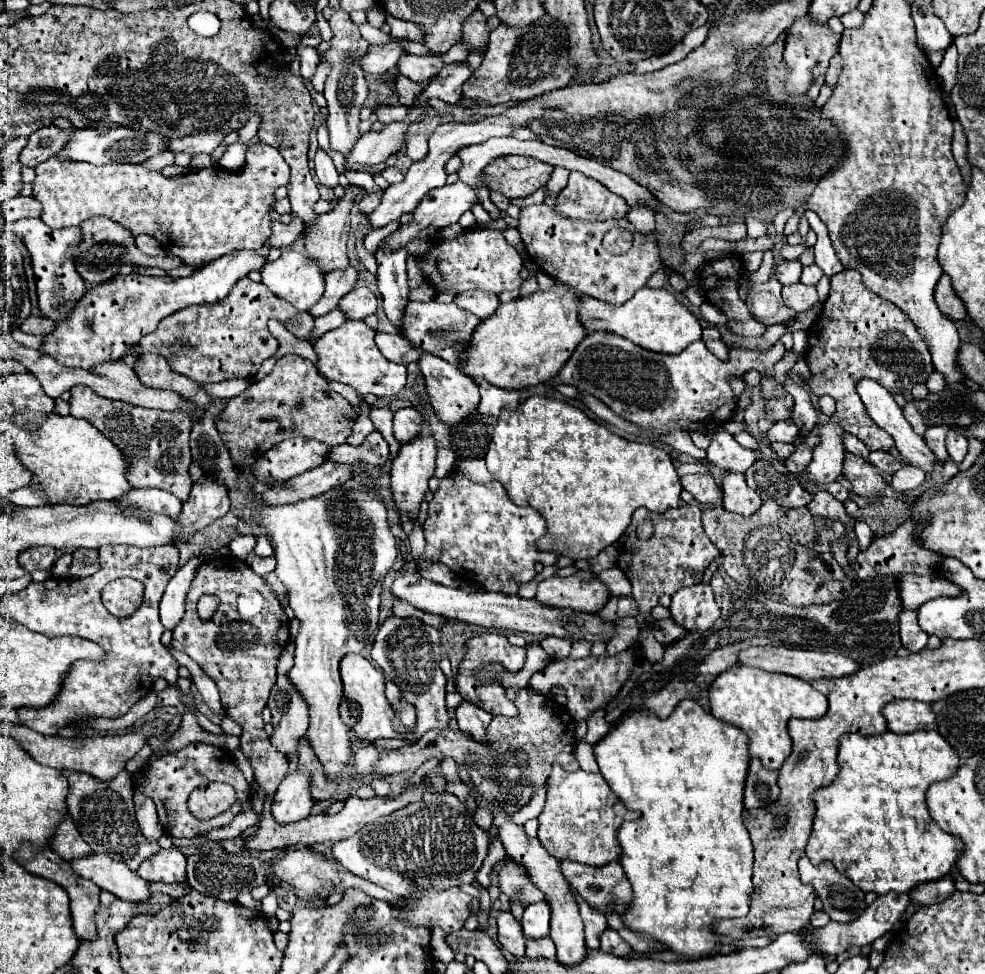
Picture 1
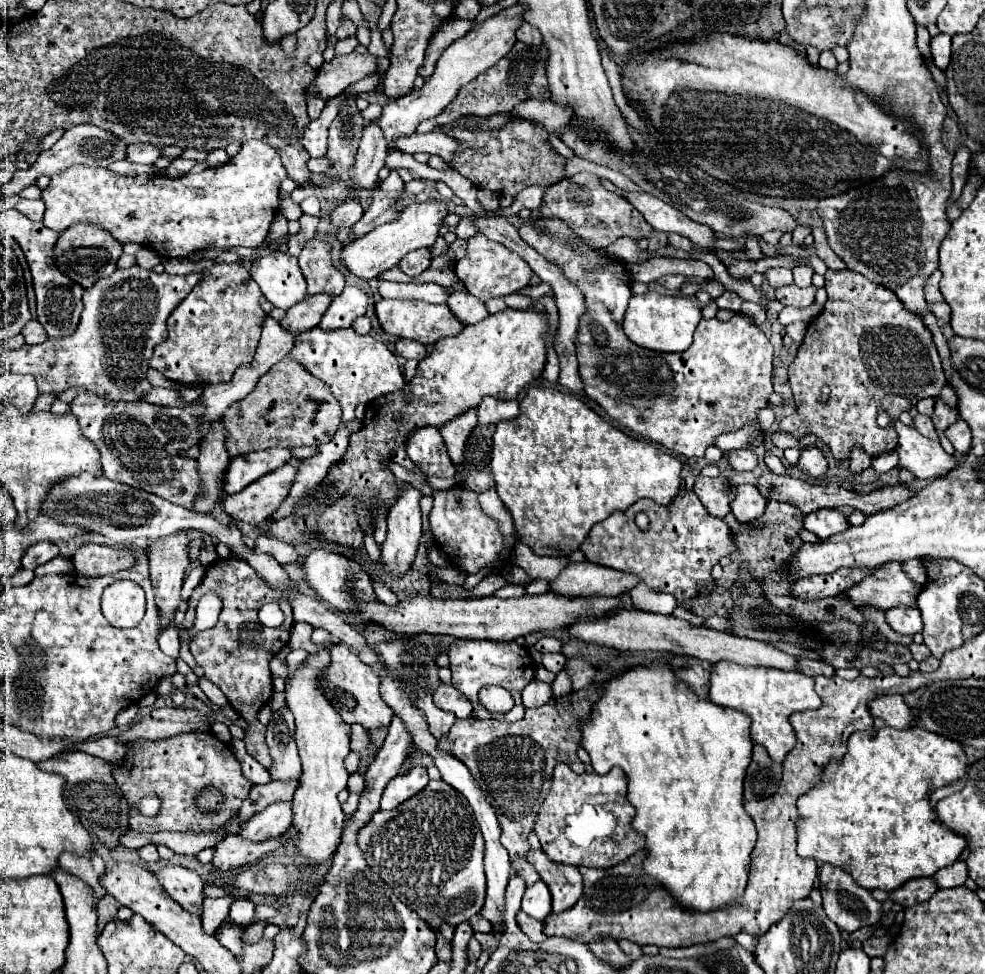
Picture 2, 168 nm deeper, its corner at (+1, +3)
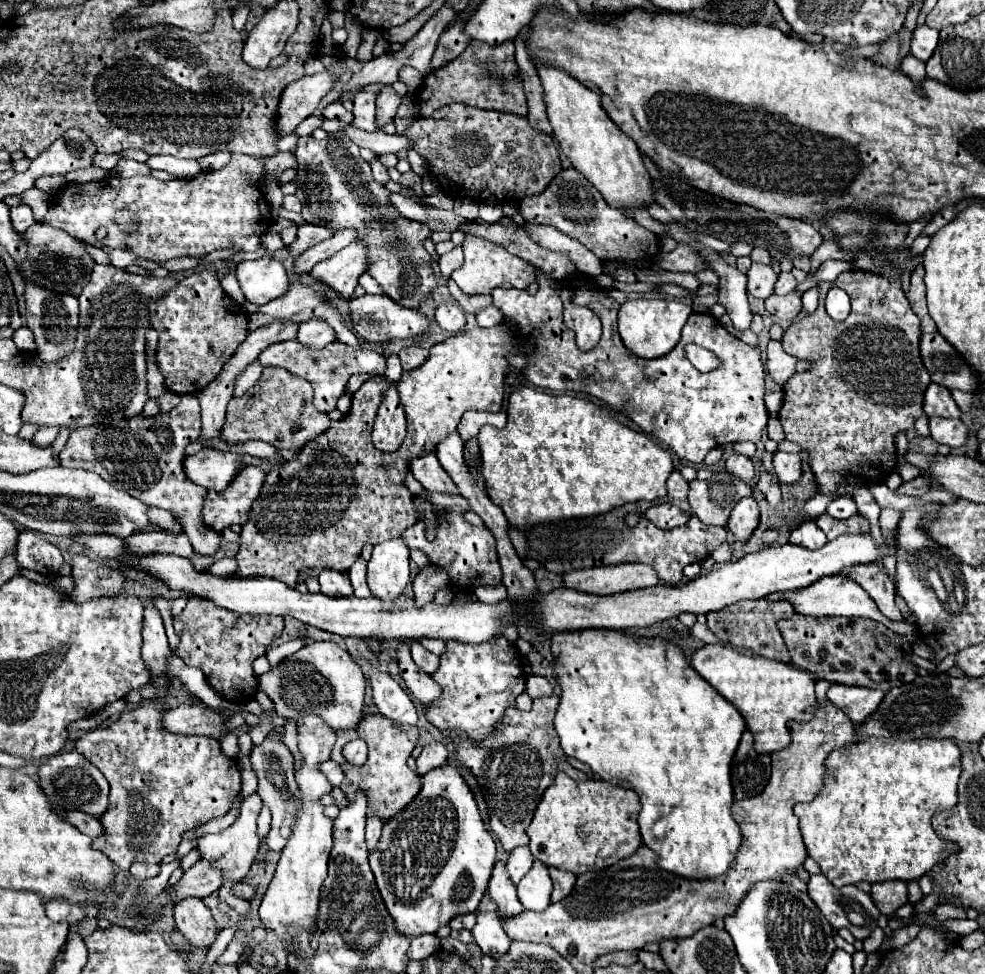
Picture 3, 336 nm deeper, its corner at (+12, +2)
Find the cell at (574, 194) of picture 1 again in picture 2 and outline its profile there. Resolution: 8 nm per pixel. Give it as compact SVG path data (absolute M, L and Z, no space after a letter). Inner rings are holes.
M581 172L571 178L563 178L561 182L553 184L547 194L543 196L541 204L543 218L561 218L565 220L575 234L579 234L589 246L593 248L607 248L621 236L629 238L647 238L651 226L641 218L641 212L633 210L629 202L609 190L605 190L597 176Z

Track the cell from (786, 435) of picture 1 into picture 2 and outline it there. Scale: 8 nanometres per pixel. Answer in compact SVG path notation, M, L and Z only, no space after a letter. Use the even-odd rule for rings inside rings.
M827 270L825 274L827 304L819 316L815 316L809 326L803 344L797 350L793 364L789 366L789 384L793 390L797 412L785 416L779 424L779 432L787 432L797 440L815 434L819 436L833 452L837 460L849 458L851 446L859 444L869 456L879 456L881 452L891 452L897 446L897 434L893 428L879 428L875 418L881 410L889 410L893 416L899 416L903 410L913 408L921 398L935 398L947 378L943 374L941 358L933 344L933 336L919 316L909 312L899 298L889 292L885 286L869 282L865 276L841 270ZM829 386L829 402L823 404L821 390Z

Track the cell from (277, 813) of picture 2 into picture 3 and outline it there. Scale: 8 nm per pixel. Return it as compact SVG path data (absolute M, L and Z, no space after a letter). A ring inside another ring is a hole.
M252 793L252 795L248 795L248 797L242 801L240 817L236 819L236 823L234 823L232 827L224 829L224 831L218 833L218 835L202 835L202 839L196 841L196 849L200 851L200 859L212 863L218 871L222 871L222 887L218 889L220 899L226 901L226 903L228 903L236 913L240 913L240 915L250 913L250 903L248 903L248 901L242 901L240 897L236 897L236 895L232 893L232 887L246 877L246 873L250 871L250 865L252 865L252 861L254 861L254 857L256 857L258 843L260 843L260 839L258 839L258 835L256 835L256 819L258 819L260 809L262 809L262 799L260 799L260 795L258 795L258 793Z

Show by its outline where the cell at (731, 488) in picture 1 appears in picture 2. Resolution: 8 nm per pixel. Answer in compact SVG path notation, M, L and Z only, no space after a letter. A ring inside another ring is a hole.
M739 484L737 496L731 502L731 512L739 522L751 522L763 514L765 504L767 500L755 490L753 484Z

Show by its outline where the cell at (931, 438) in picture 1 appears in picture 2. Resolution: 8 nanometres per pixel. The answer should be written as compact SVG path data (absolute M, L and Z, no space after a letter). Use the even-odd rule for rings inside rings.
M937 400L937 402L935 402L935 412L933 412L931 420L933 420L933 426L935 426L935 430L937 430L937 432L943 432L945 428L949 428L957 418L959 418L957 410L953 410L953 408L945 406L941 400Z

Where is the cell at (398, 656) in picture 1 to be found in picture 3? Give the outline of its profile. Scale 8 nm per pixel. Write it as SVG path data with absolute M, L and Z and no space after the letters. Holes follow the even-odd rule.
M426 745L416 759L416 771L418 775L426 775L428 771L442 767L448 761L448 749L442 745Z

